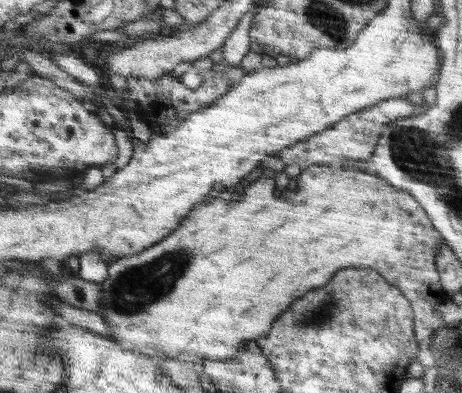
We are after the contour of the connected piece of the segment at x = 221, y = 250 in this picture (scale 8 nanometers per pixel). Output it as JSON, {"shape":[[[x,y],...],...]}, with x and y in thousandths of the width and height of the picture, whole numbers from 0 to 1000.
{"shape":[[[680,420],[680,425],[667,425],[649,440],[645,450],[645,486],[628,486],[628,481],[610,481],[610,491],[602,491],[597,481],[597,466],[593,455],[576,455],[576,522],[571,522],[571,455],[558,450],[558,461],[537,468],[526,486],[524,511],[502,511],[502,522],[494,511],[481,511],[481,506],[494,506],[494,501],[474,501],[452,509],[452,517],[439,522],[439,527],[422,529],[407,542],[407,557],[392,570],[390,580],[372,588],[372,595],[357,606],[351,616],[338,618],[338,628],[318,628],[320,639],[307,639],[303,649],[281,649],[281,654],[266,654],[255,659],[255,669],[247,669],[240,662],[242,674],[240,700],[236,710],[225,715],[221,730],[225,730],[225,776],[216,796],[223,799],[225,812],[238,822],[238,832],[247,837],[242,858],[247,863],[260,863],[260,873],[268,873],[268,883],[286,883],[303,898],[316,898],[320,908],[333,908],[333,898],[359,898],[368,908],[381,908],[381,913],[394,913],[394,919],[416,919],[424,908],[433,908],[433,919],[442,911],[457,916],[478,916],[506,906],[509,891],[519,885],[530,868],[545,868],[552,860],[574,858],[580,842],[587,840],[584,827],[589,817],[623,786],[623,776],[654,756],[654,751],[667,746],[671,738],[680,738],[680,730],[693,730],[701,720],[710,720],[719,710],[719,700],[736,684],[749,684],[749,679],[801,679],[807,690],[820,695],[820,700],[838,715],[840,723],[855,725],[890,768],[890,781],[896,786],[896,840],[898,863],[909,875],[909,893],[900,913],[916,931],[916,949],[920,957],[935,954],[942,939],[942,908],[929,888],[935,852],[939,840],[948,832],[961,832],[965,822],[957,814],[957,807],[944,794],[944,781],[952,776],[952,761],[944,756],[944,746],[957,746],[952,725],[944,720],[944,679],[939,679],[939,659],[944,659],[944,644],[948,634],[959,623],[963,611],[955,601],[955,593],[946,588],[944,578],[935,578],[931,557],[922,552],[918,532],[905,522],[905,511],[879,491],[879,486],[861,486],[853,481],[840,461],[831,461],[827,450],[810,445],[810,440],[784,440],[775,425],[736,425],[736,435],[727,430],[706,430],[706,420]]]}

